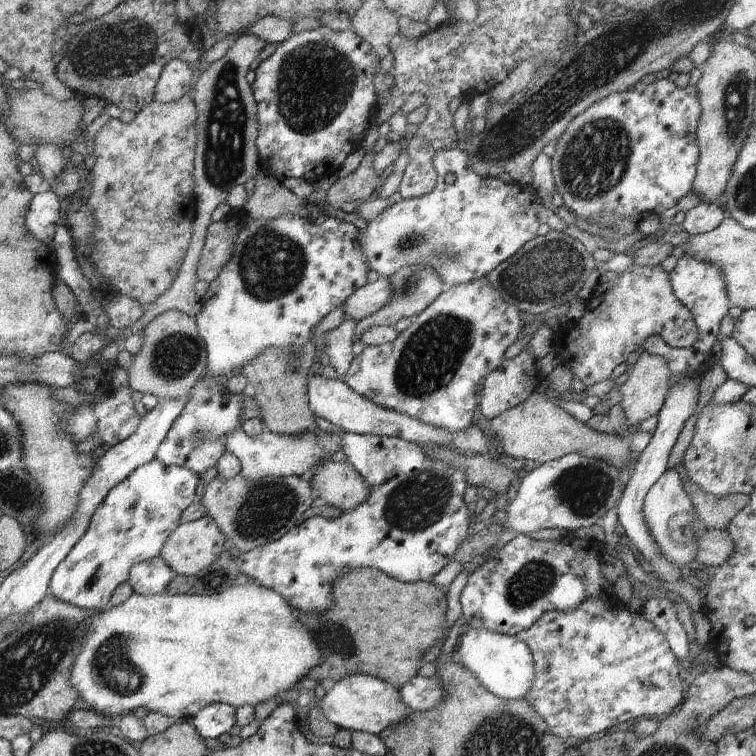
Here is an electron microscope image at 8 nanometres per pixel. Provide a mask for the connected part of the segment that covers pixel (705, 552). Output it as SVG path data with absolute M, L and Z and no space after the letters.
M708 529L704 534L700 534L697 540L695 560L711 570L724 564L734 550L733 538L726 529Z

